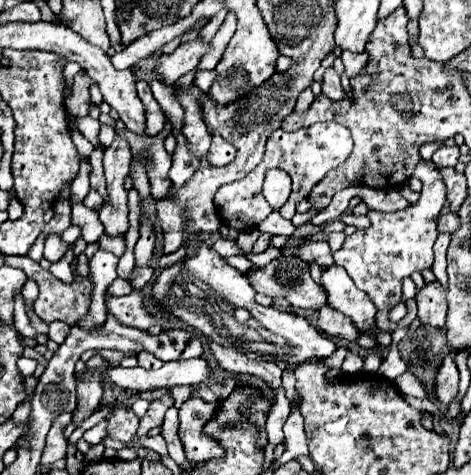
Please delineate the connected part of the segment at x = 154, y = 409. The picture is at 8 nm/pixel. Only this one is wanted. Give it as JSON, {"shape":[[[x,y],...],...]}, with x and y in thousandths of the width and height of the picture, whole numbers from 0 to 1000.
{"shape":[[[350,834],[350,838],[338,838],[338,842],[329,842],[329,846],[321,846],[321,855],[316,855],[316,863],[312,863],[312,872],[295,884],[295,918],[308,918],[321,901],[329,901],[329,897],[342,897],[346,893],[346,876],[350,872],[342,872],[346,867],[346,851],[355,846],[355,859],[363,859],[367,855],[367,842],[359,838],[359,834]]]}

